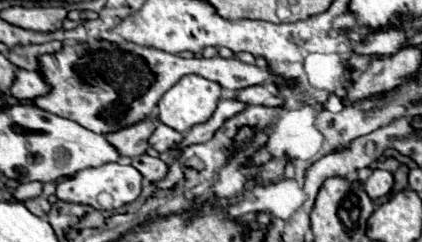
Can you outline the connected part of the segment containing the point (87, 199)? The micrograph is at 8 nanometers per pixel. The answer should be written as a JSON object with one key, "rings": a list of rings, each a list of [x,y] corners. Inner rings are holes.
{"rings":[[[106,163],[102,167],[92,167],[78,171],[76,175],[60,181],[56,185],[56,197],[66,203],[78,203],[78,205],[90,205],[94,209],[118,209],[130,201],[134,201],[140,195],[142,189],[142,175],[122,163]]]}

